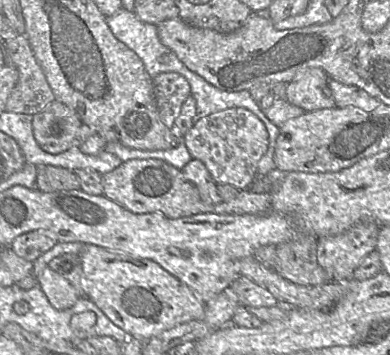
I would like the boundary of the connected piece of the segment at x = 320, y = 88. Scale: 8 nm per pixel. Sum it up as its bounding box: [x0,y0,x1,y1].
[285,68,336,111]

